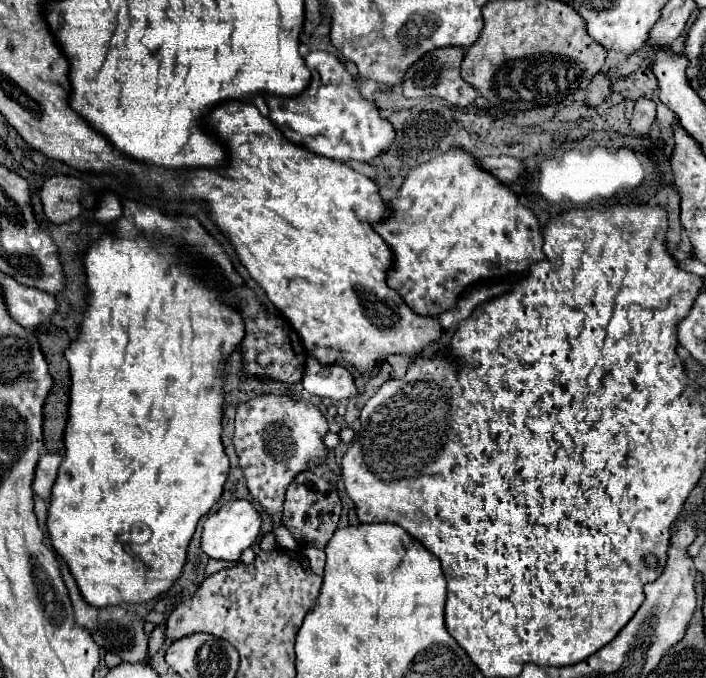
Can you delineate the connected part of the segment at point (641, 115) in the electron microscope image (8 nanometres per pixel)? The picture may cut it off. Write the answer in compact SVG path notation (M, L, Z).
M640 98L636 102L634 116L632 116L632 130L642 136L648 134L654 118L656 118L656 102L648 100L648 98Z

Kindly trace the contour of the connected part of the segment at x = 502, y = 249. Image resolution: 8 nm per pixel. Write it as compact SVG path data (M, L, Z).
M452 150L450 154L444 154L444 156L436 156L432 158L430 162L426 164L420 164L418 168L410 170L410 174L406 176L406 180L402 182L402 186L398 188L398 194L396 198L392 198L388 202L388 216L382 218L380 222L374 224L374 230L384 238L384 242L390 246L392 254L394 254L394 264L392 268L388 270L388 286L392 290L396 290L404 300L406 304L418 314L418 316L438 316L450 308L456 308L456 302L458 298L462 296L460 292L464 292L468 286L476 284L476 282L482 282L482 280L488 280L488 282L504 282L506 278L516 278L516 276L522 276L524 272L528 272L528 268L534 264L534 262L540 262L544 260L544 252L542 252L542 232L540 232L540 224L538 224L538 218L524 206L518 204L518 198L514 192L510 192L504 184L500 184L492 174L484 172L482 168L476 168L476 162L474 162L474 156L470 156L468 152L464 150Z

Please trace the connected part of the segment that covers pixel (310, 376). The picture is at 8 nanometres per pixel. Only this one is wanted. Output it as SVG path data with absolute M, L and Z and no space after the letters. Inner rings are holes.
M316 358L306 360L306 372L302 378L302 386L320 398L342 400L356 396L356 386L352 374L340 364L320 364Z

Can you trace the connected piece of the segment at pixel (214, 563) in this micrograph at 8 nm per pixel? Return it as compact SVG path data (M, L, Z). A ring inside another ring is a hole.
M210 559L207 563L206 570L205 570L205 578L210 576L210 574L216 573L221 569L231 568L237 565L235 562L227 562L224 560L213 560Z

